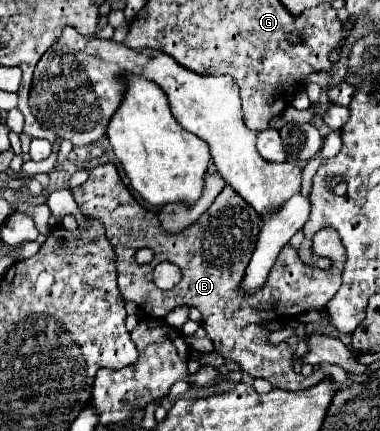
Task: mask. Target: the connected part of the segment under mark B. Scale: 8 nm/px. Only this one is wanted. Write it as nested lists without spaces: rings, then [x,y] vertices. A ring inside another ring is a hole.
[[[100,164],[92,168],[88,180],[72,188],[72,196],[84,216],[94,216],[104,224],[108,240],[116,252],[120,296],[124,300],[136,302],[146,316],[164,318],[170,310],[182,304],[198,308],[202,312],[208,338],[214,344],[214,352],[226,360],[236,362],[252,378],[266,378],[274,388],[306,390],[326,378],[326,374],[320,370],[310,376],[298,374],[292,362],[292,348],[288,344],[270,344],[270,330],[264,326],[264,322],[286,322],[288,312],[302,314],[312,308],[322,310],[336,294],[340,288],[340,270],[344,264],[344,248],[340,246],[336,230],[324,230],[324,234],[328,234],[328,248],[340,248],[340,254],[326,254],[334,258],[328,270],[304,264],[298,252],[286,244],[280,250],[266,278],[266,284],[258,292],[242,294],[240,286],[258,240],[262,218],[230,186],[226,186],[216,196],[212,206],[180,234],[164,234],[158,224],[146,226],[146,208],[142,208],[132,198],[128,188],[118,178],[114,164]],[[138,248],[150,248],[154,252],[154,260],[142,266],[130,260],[130,250]],[[158,262],[172,262],[182,270],[182,280],[172,290],[164,292],[154,286],[152,270]]]

